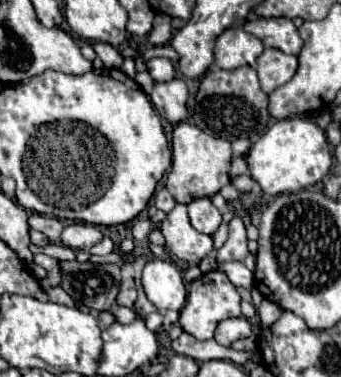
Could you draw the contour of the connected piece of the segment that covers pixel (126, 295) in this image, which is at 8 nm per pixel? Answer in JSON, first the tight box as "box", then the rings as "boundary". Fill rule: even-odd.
{"box":[117,278,137,308],"boundary":[[[133,278],[123,280],[123,282],[121,282],[119,296],[117,296],[117,306],[127,306],[127,308],[131,308],[131,306],[135,304],[135,298],[137,298],[137,290],[135,290]]]}

